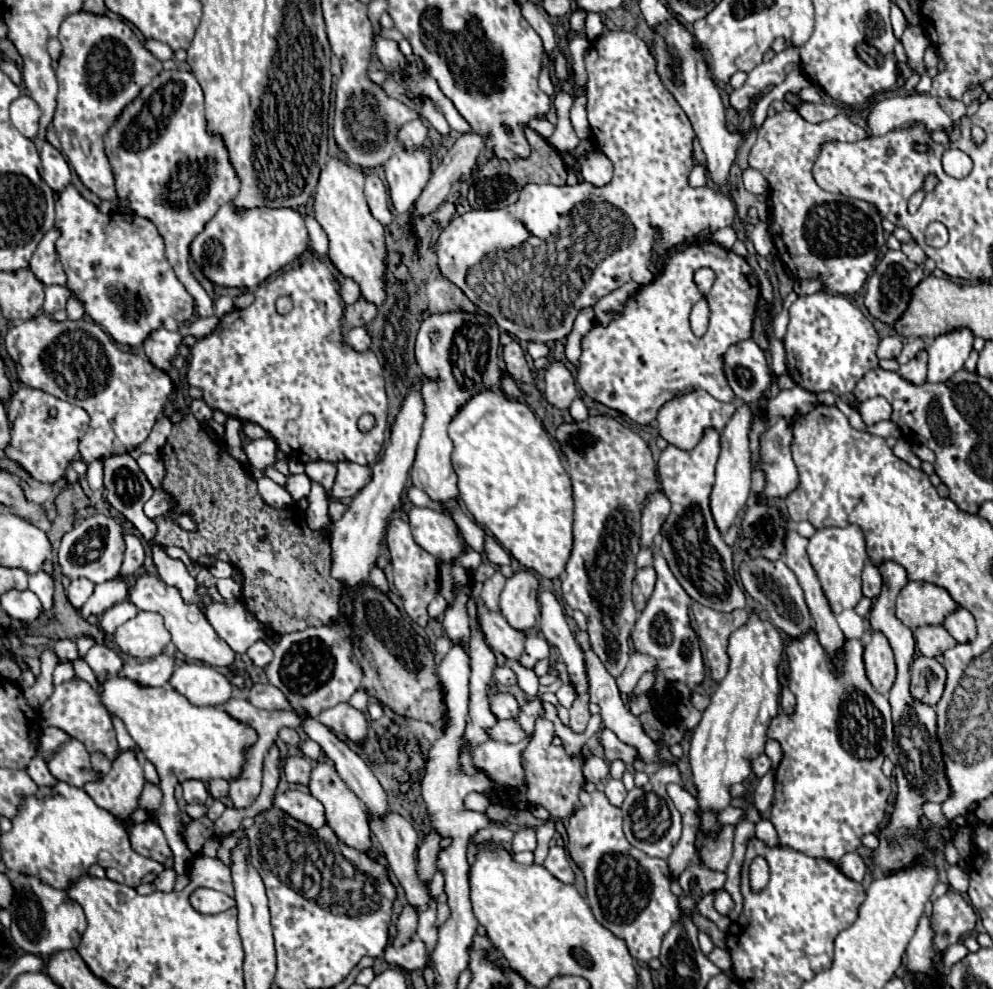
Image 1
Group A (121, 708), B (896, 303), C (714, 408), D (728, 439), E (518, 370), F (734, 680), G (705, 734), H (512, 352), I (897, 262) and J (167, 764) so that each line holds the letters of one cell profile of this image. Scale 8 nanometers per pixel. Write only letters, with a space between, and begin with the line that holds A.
A J
B I
C
D
E H
F G

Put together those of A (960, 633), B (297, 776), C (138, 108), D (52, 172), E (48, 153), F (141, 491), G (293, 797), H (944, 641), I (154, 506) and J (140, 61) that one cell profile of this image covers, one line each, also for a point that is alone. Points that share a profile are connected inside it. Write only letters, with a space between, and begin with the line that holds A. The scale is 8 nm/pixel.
A
B
C
D E
F
G
H
I
J

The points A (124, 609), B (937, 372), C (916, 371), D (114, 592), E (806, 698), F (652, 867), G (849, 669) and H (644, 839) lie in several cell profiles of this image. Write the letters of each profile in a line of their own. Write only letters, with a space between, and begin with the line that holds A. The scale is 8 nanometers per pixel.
A
B
C
D
E G
F
H

